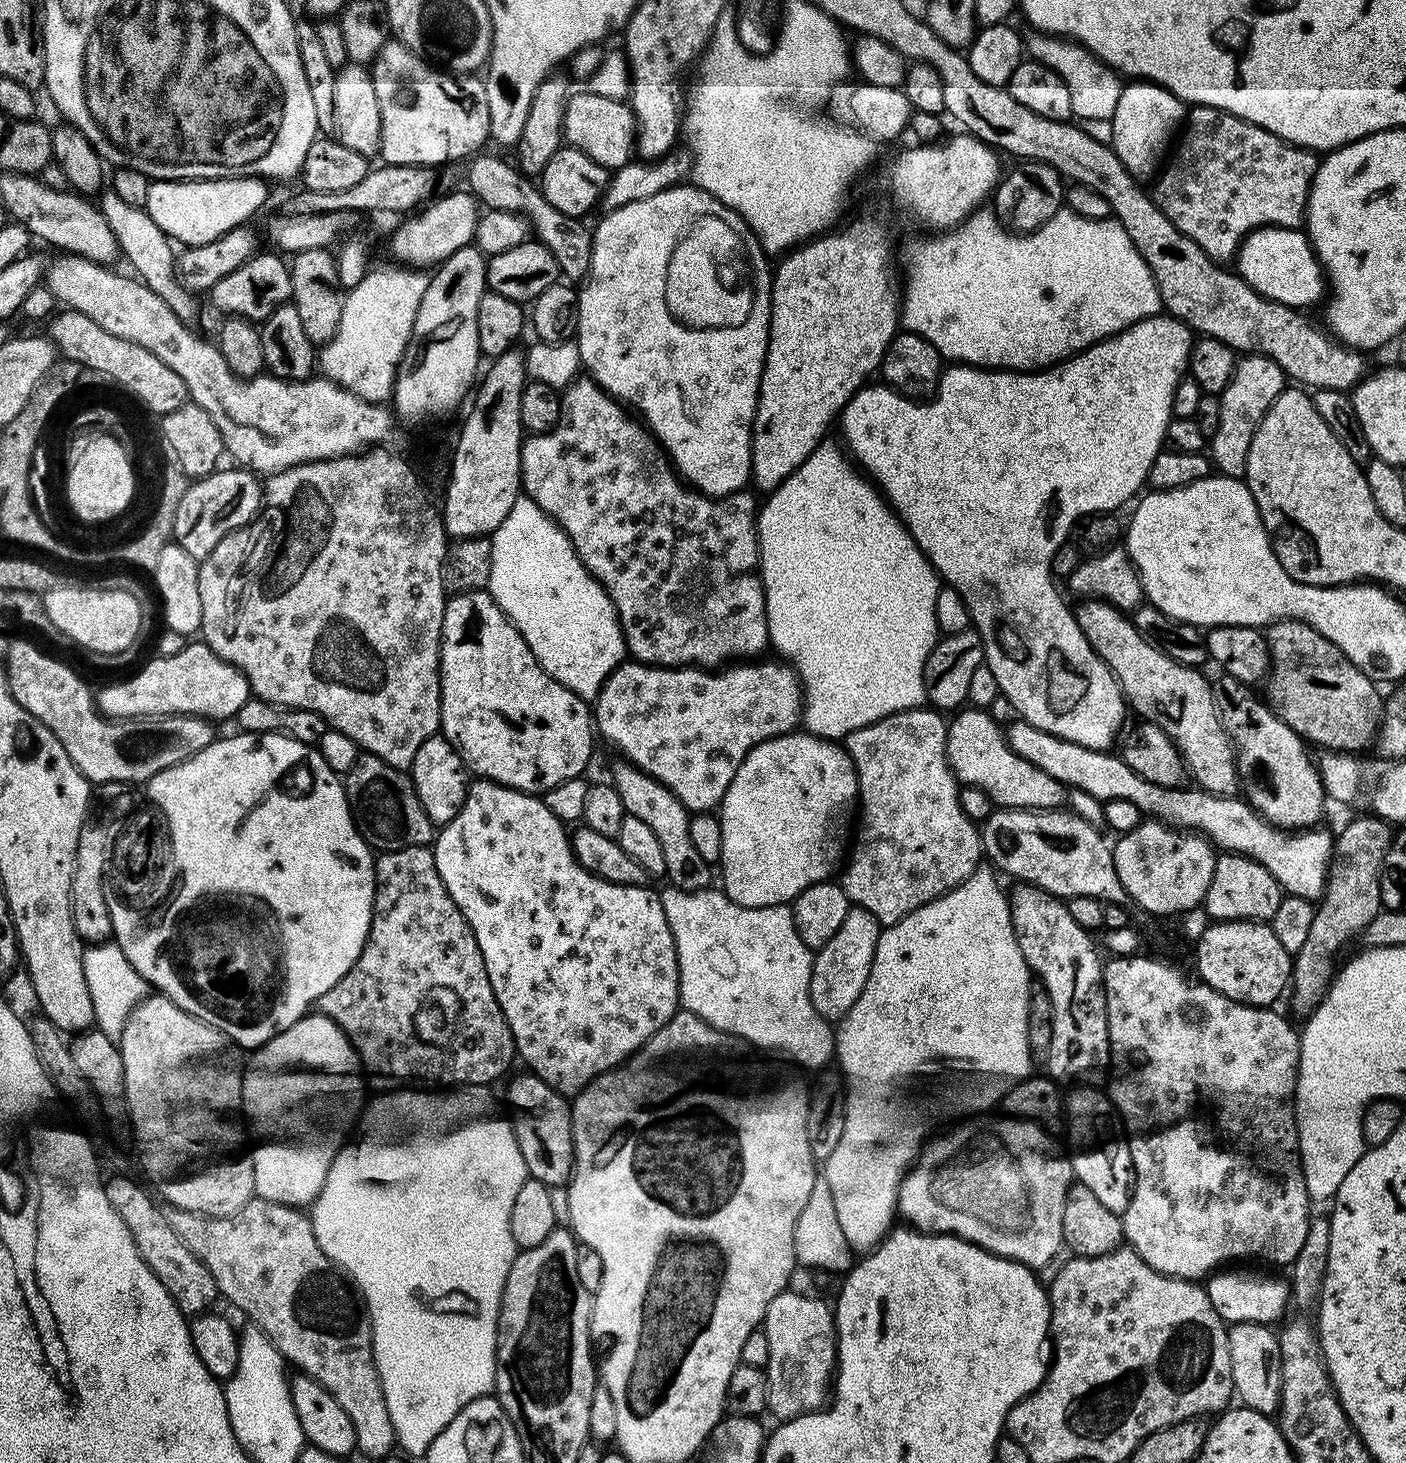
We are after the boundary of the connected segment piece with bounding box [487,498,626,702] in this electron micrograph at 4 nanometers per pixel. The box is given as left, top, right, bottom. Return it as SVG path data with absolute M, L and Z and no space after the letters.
M527 498L516 500L510 514L506 514L506 518L496 527L495 532L491 533L490 539L492 553L490 554L490 578L488 579L487 591L492 593L494 602L508 615L510 623L526 638L534 658L538 658L542 670L546 670L546 674L550 674L550 678L554 678L559 684L566 686L574 695L581 696L585 702L595 701L599 697L600 691L604 689L608 676L615 671L626 656L624 632L620 629L620 621L616 618L616 611L610 598L604 593L604 587L589 574L586 566L582 566L582 562L572 549L572 543L568 541L568 535L561 530L560 525L552 517L545 514L533 500Z

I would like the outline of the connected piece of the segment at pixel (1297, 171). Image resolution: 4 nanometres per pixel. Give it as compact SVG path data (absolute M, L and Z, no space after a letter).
M1203 106L1187 109L1186 123L1179 140L1175 145L1176 153L1175 148L1171 153L1172 161L1170 156L1159 173L1161 176L1156 184L1154 199L1173 226L1189 236L1213 262L1231 261L1240 247L1241 239L1254 228L1296 228L1299 220L1301 223L1306 212L1308 188L1316 173L1317 153L1287 144L1281 136L1270 134L1270 130L1238 118L1226 110Z

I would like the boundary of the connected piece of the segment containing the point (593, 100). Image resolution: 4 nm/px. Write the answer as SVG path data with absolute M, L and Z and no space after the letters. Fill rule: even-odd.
M585 90L569 95L568 109L564 112L562 136L573 148L581 148L594 162L609 170L629 163L634 148L634 112L624 100L611 100ZM629 152L629 156L628 156Z

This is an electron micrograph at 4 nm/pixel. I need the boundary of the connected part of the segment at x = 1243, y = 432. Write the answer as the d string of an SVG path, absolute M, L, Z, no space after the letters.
M1248 354L1237 363L1232 380L1224 391L1219 393L1218 430L1214 430L1206 448L1211 467L1219 475L1237 478L1244 476L1256 427L1260 425L1264 411L1272 405L1274 398L1279 392L1283 392L1285 387L1285 372L1270 357Z

